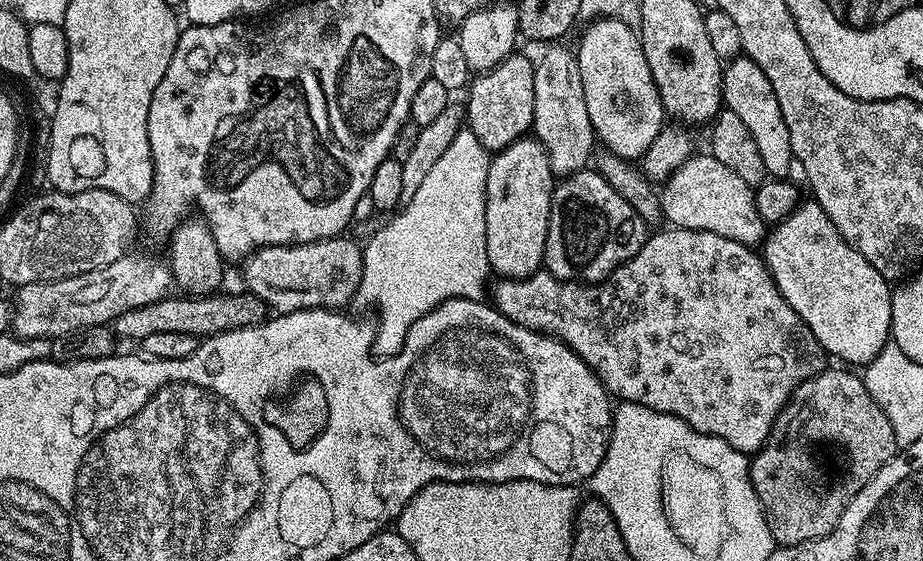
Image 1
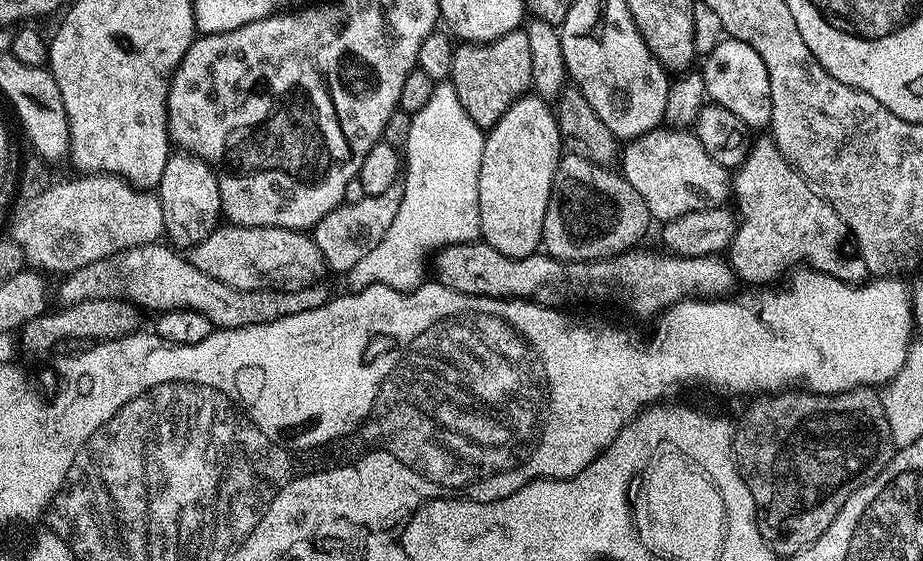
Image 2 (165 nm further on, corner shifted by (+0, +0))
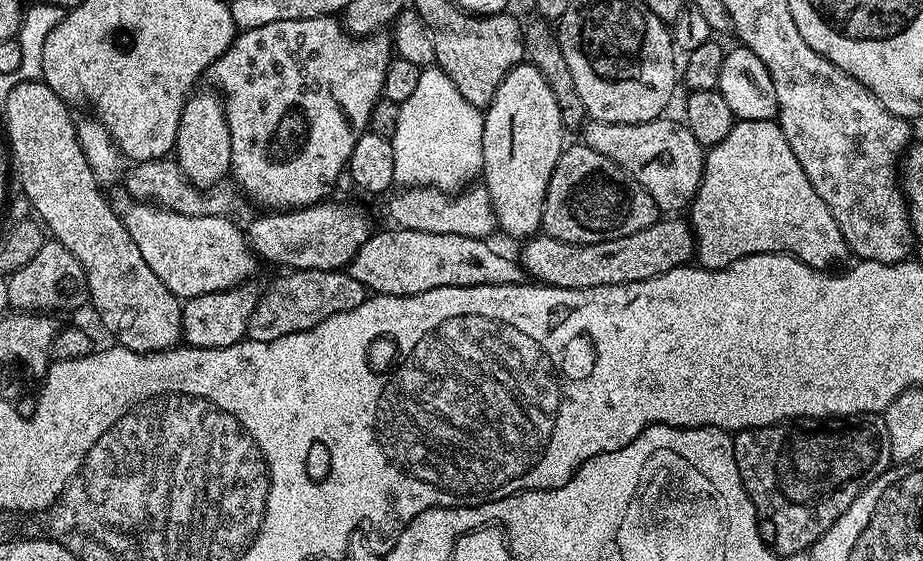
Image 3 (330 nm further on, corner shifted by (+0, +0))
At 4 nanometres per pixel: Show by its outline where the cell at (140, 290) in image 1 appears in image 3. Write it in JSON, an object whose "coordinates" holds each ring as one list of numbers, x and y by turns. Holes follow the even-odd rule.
{"coordinates":[[302,268,288,270,283,274,285,276,278,277,268,289,265,287,261,291,260,300,254,306,254,314,250,314,247,339,274,342,274,338,310,330,318,326,318,322,326,322,326,318,334,314,362,306,362,302,370,295,364,284,346,270,327,272]]}

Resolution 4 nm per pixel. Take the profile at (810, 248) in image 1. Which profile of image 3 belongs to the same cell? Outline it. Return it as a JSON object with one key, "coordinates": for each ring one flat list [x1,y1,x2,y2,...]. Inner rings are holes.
{"coordinates":[[737,120,736,125,730,130,730,134,726,138,722,138,722,142,718,142,712,148,707,149,704,158,702,182,698,186,695,198,691,202,691,212,690,223,696,238,694,256,701,268,711,268,713,270,728,268,734,262,759,252,782,252,805,262,840,260,844,255,847,257,850,252,848,245,844,243,842,230,838,230,838,222,834,222,834,214,830,214,826,202,822,202,822,198,818,198,818,190,814,190,814,186,810,186,810,178,806,178,802,166,798,166,798,158,794,158,794,150,790,150,790,142,786,142,786,134,782,134,782,130,776,120]]}

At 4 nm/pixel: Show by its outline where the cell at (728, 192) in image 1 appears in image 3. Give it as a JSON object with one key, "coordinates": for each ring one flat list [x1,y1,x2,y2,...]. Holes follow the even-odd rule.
{"coordinates":[[661,118,641,124,607,124,601,120,589,119,582,128,582,133,584,132,582,143,590,150,598,150,598,154,613,160,623,172,637,180,648,191,650,198,654,198,661,213,676,214,679,213,676,212,679,208,687,209,696,196,698,186,702,182,706,152,700,147,694,134,690,134,687,124,679,119,676,119,677,121,668,119]]}

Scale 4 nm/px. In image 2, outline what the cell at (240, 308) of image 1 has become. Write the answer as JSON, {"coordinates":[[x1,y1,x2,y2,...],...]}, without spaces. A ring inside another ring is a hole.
{"coordinates":[[94,298,60,308,58,312,45,311,43,316,34,318,29,324,19,329,18,338,22,343,23,351,25,348,28,352,48,352,51,348,55,349,64,340,81,342,121,340,123,336,130,336,141,327,141,309,123,298,115,300]]}

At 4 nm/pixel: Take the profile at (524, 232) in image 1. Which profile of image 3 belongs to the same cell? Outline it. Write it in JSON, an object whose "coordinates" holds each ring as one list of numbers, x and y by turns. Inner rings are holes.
{"coordinates":[[521,62,506,74,502,86,498,86,498,94,494,94,491,104,483,113,484,129,482,130,482,187,490,194,492,209,496,215,499,231,508,236,531,238,541,231,544,222,544,203,546,190,550,186,550,178,554,174,554,166,561,152,566,147,564,135,566,129,559,116,558,104,549,82,529,62]]}

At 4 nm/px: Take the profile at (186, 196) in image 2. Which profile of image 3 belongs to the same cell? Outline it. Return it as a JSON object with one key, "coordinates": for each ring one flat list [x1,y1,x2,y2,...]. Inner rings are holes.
{"coordinates":[[197,91,184,103,174,149,174,159,182,174,186,174,186,178,197,186,219,184,232,171,230,126,226,122,224,102,215,91,207,91]]}

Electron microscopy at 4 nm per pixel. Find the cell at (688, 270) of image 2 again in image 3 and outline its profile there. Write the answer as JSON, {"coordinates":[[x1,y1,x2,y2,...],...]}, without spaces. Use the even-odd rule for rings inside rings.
{"coordinates":[[388,226,385,232,373,231,354,254,346,271,362,282,369,293,381,296,413,296,446,286,486,286,522,284,526,273,515,259,491,248,488,240,462,238,462,234,430,234]]}

